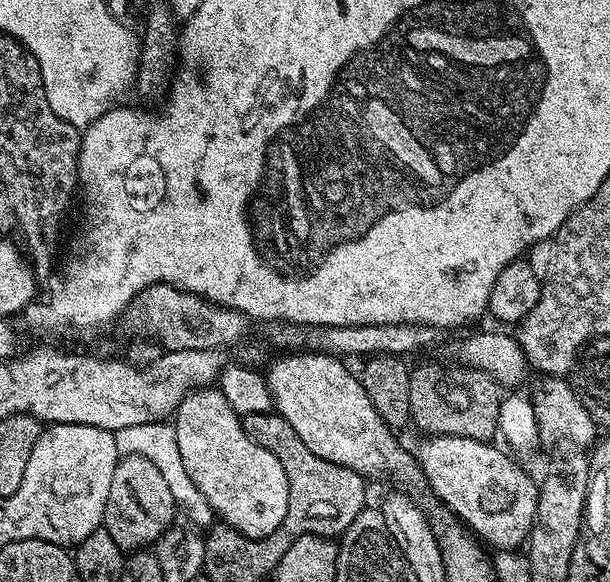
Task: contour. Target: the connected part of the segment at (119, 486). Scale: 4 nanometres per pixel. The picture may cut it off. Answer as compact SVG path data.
M123 456L114 468L114 480L110 480L110 496L106 500L102 528L110 532L110 540L118 544L125 552L135 552L141 548L151 547L177 521L178 507L170 487L166 484L166 476L158 472L155 464L150 464L146 456Z

